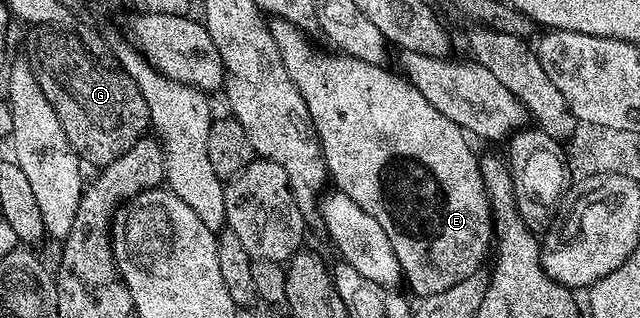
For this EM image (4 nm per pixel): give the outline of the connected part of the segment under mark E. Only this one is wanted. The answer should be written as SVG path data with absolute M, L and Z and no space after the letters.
M270 18L268 25L270 33L275 39L275 44L278 45L283 65L286 66L291 81L295 83L299 93L302 94L303 101L306 102L307 111L322 145L328 178L331 180L332 186L338 192L351 197L351 200L355 201L359 208L365 209L367 213L375 217L376 221L379 221L384 232L387 233L388 240L391 241L395 257L398 258L401 266L404 282L407 285L409 282L410 289L417 294L417 297L441 293L443 290L457 285L459 281L466 280L471 274L481 269L486 262L487 256L490 254L491 244L495 239L493 234L493 213L489 209L489 194L485 191L485 182L481 176L481 165L478 156L476 154L473 156L473 151L469 148L468 141L470 142L470 140L467 138L466 132L462 131L459 125L455 125L455 121L447 121L447 117L443 117L443 113L439 113L439 109L435 109L435 105L431 105L431 101L427 101L417 89L412 87L408 79L397 73L392 75L387 69L388 66L380 63L359 61L350 55L330 53L328 50L325 50L326 52L316 51L309 44L310 36L302 31L301 28L291 25L291 21L286 19Z

